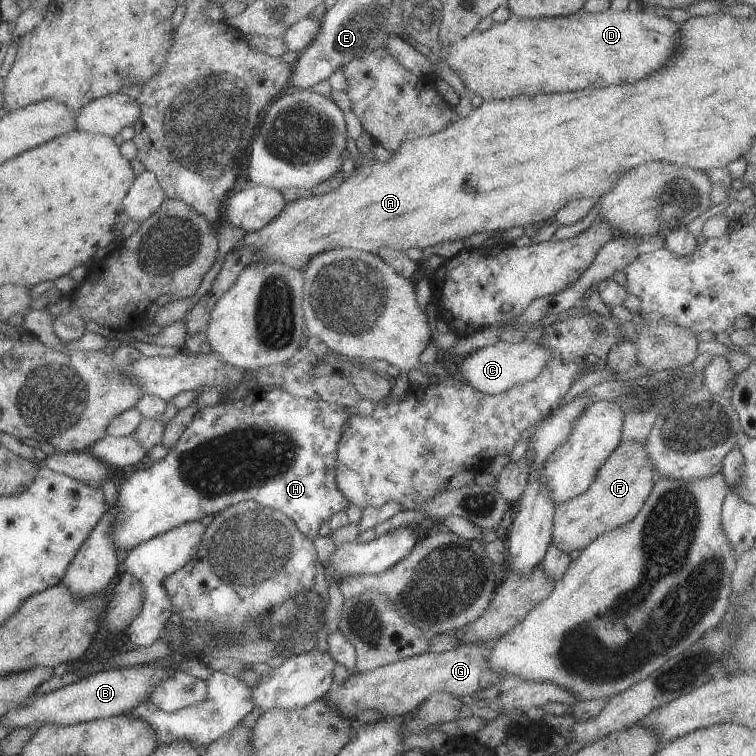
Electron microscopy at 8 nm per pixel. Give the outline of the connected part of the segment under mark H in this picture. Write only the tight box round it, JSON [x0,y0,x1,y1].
[113,389,352,550]

